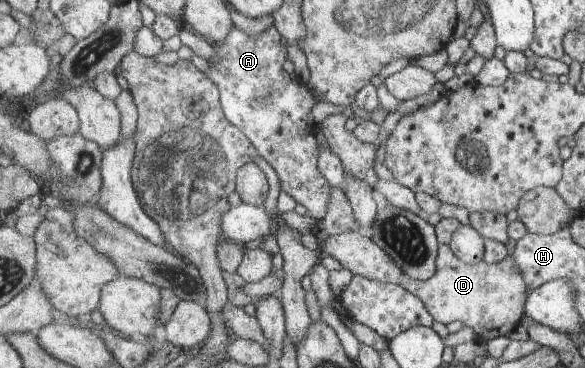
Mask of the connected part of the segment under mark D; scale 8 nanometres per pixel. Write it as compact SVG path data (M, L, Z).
M441 244L436 265L438 269L432 279L413 280L407 276L401 285L423 301L435 322L445 326L459 321L487 341L507 335L521 325L526 313L528 286L512 255L494 265L483 260L467 263L457 258L450 245Z

